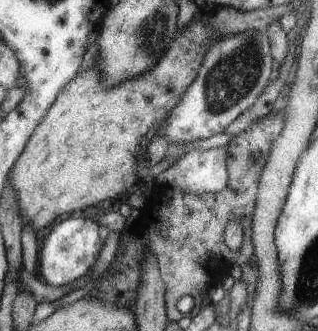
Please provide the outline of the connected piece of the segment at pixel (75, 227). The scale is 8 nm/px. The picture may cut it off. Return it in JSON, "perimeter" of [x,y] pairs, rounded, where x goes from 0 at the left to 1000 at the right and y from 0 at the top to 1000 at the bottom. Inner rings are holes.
{"perimeter":[[[226,650],[170,680],[157,698],[123,722],[119,746],[119,831],[138,837],[138,849],[170,867],[214,861],[258,837],[289,801],[299,801],[314,752],[327,740],[314,716],[308,674],[283,662],[277,650]]]}

